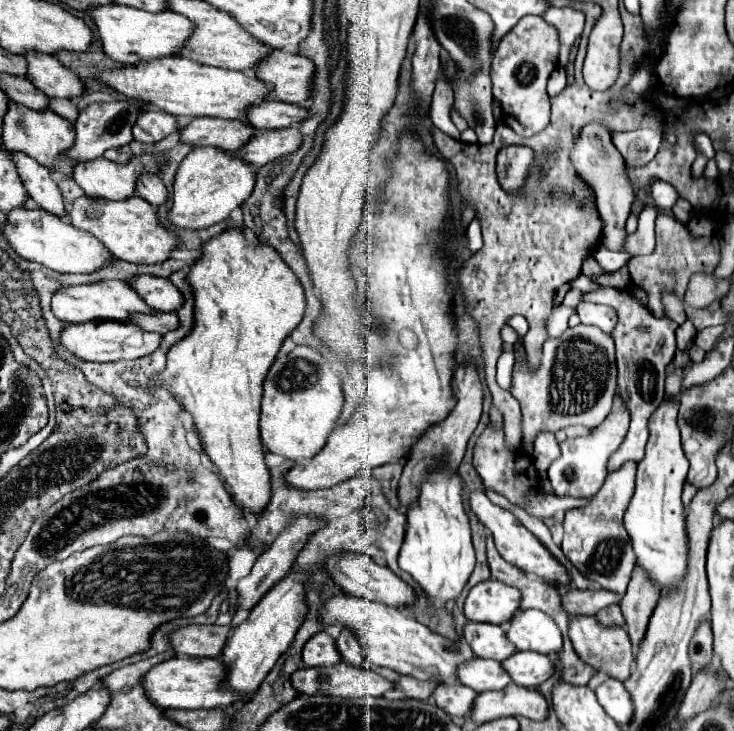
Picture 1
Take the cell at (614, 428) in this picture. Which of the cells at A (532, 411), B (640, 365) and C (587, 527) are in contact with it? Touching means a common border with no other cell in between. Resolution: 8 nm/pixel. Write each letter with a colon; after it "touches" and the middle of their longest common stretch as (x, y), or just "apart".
A: touches (607, 414)
B: touches (624, 435)
C: touches (600, 487)

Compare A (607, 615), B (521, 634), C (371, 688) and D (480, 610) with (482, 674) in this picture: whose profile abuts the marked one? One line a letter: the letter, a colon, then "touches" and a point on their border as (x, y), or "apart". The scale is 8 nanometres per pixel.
A: apart
B: apart
C: apart
D: apart

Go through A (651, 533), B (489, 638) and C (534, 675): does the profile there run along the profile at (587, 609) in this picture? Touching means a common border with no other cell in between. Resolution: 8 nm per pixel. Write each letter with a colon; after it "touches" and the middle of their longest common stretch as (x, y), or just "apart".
A: apart
B: apart
C: apart

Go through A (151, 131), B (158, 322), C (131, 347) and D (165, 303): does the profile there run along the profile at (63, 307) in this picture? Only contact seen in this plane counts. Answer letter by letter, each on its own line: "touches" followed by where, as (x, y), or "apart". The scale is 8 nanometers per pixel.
A: apart
B: touches (141, 315)
C: touches (101, 321)
D: touches (142, 297)

